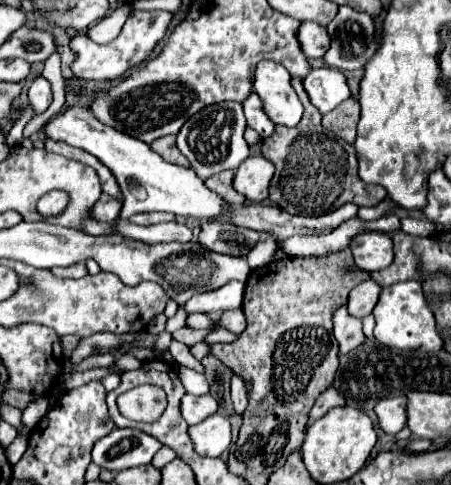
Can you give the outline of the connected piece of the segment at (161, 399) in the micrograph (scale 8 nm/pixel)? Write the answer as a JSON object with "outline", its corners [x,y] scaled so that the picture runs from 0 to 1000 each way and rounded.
{"outline":[[[308,796],[259,821],[268,854],[304,870],[339,870],[366,845],[366,808],[348,796]]]}

